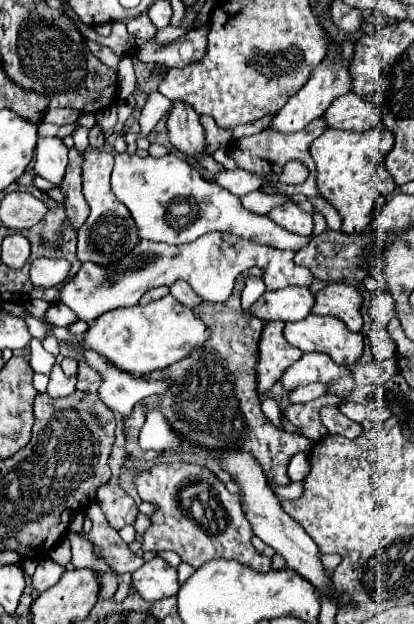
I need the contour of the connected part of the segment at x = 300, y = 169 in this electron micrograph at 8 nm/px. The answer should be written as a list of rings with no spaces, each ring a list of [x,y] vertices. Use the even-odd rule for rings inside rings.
[[[290,161],[284,166],[283,173],[280,176],[270,176],[272,184],[279,182],[283,184],[302,184],[308,177],[307,168],[299,161]]]

